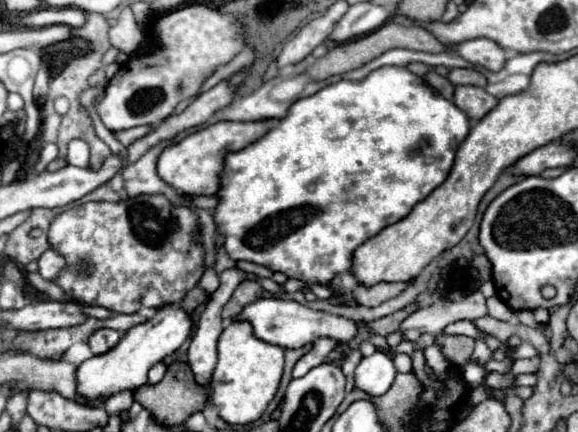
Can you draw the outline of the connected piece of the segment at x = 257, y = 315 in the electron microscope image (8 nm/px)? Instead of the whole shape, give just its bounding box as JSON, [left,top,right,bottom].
[238,299,358,349]

